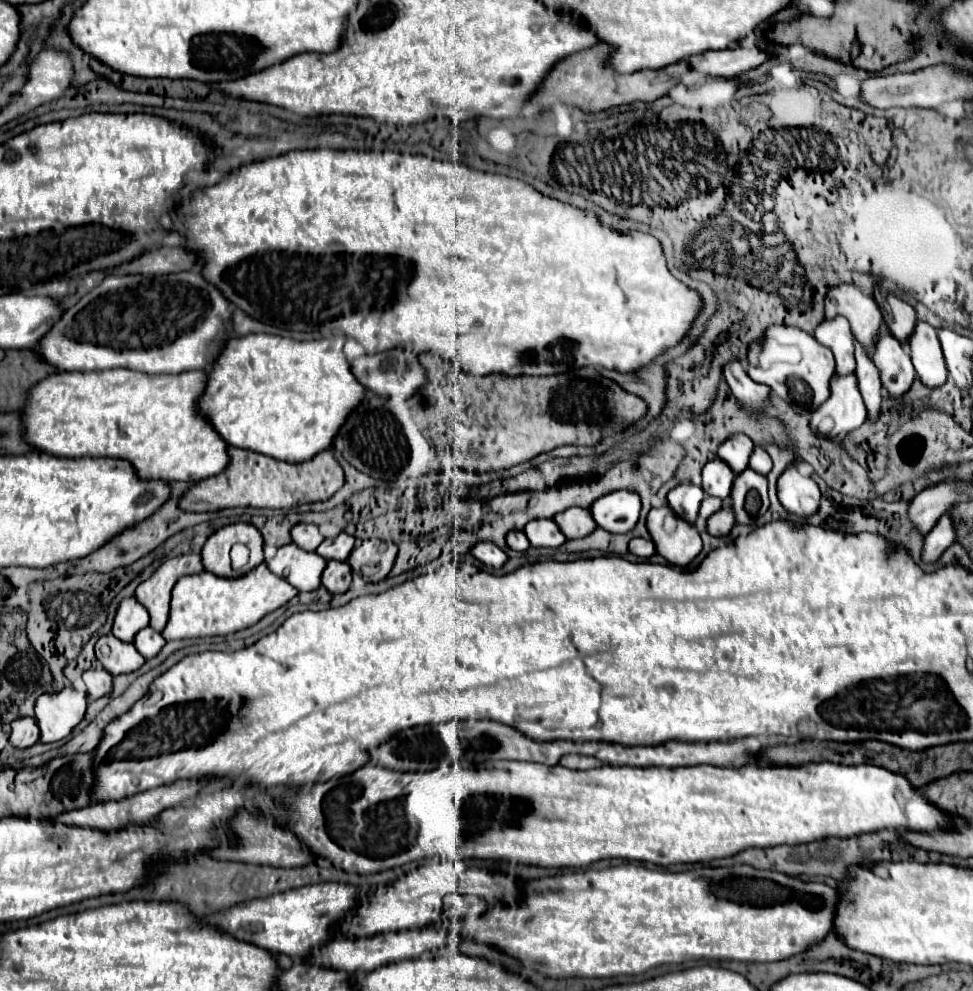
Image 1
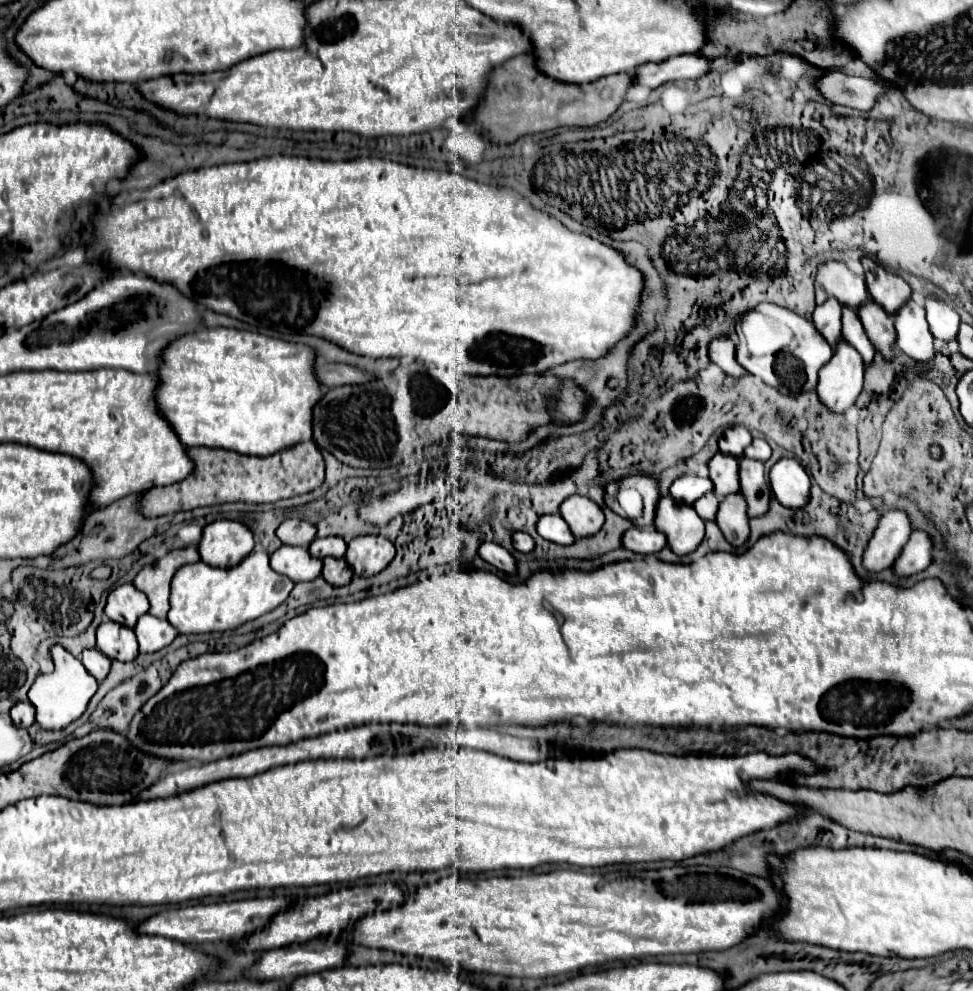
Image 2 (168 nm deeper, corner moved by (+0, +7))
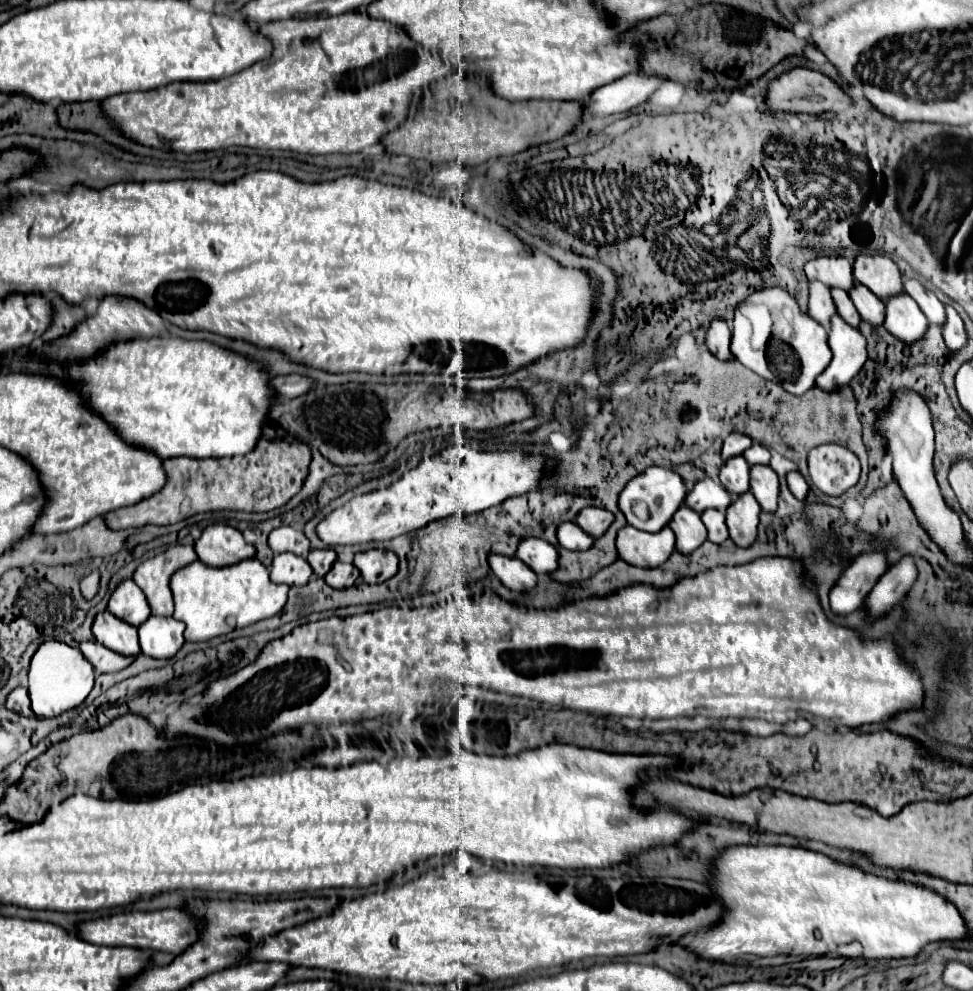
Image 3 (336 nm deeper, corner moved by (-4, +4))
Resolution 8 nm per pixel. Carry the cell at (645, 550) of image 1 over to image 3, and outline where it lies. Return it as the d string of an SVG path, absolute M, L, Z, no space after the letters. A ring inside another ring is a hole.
M630 525L618 531L616 549L620 559L638 567L658 567L674 551L674 533L664 527L658 533L646 533Z

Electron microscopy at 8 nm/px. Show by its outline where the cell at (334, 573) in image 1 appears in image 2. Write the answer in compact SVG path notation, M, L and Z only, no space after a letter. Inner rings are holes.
M326 558L324 568L322 568L322 578L332 584L332 586L344 586L352 580L354 572L346 564L344 558Z

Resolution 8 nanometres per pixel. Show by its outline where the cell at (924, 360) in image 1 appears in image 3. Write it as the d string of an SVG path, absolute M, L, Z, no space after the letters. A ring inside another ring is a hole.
M902 293L886 301L884 329L902 343L912 345L924 339L928 331L928 319L916 301L910 295Z

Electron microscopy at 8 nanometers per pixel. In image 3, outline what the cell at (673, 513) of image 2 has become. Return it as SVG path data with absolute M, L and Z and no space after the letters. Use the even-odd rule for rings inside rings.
M684 505L674 513L674 519L670 519L668 527L674 531L676 551L680 551L682 555L690 555L694 549L698 549L708 535L700 515Z

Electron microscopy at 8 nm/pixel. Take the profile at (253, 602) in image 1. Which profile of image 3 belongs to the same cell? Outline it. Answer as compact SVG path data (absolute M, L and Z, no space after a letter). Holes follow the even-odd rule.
M252 557L222 569L212 569L202 561L194 561L172 575L170 589L174 593L174 619L186 625L186 641L208 641L274 617L284 607L290 587L272 583L268 569Z

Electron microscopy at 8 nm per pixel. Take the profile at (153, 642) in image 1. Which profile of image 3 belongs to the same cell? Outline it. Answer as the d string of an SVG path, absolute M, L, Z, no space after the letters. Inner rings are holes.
M151 615L146 623L138 627L142 653L154 659L170 659L184 645L182 633L184 623L178 623L173 617Z

